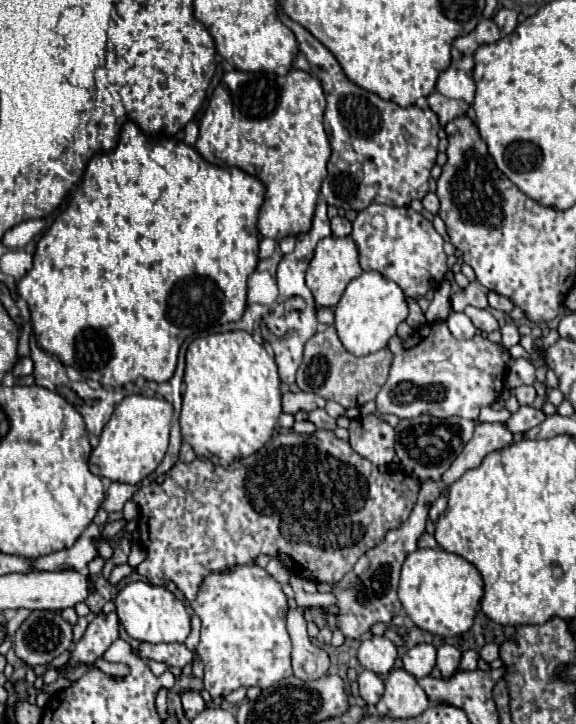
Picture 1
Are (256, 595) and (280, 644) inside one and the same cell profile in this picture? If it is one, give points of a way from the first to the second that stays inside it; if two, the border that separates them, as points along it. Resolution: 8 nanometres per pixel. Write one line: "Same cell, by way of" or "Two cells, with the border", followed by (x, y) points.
Same cell, by way of (262, 616), (274, 634)

